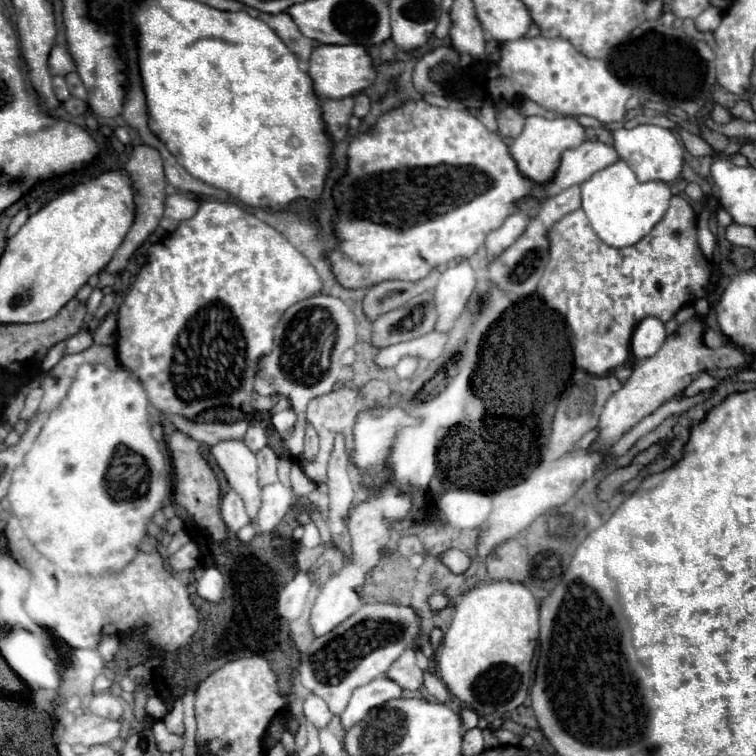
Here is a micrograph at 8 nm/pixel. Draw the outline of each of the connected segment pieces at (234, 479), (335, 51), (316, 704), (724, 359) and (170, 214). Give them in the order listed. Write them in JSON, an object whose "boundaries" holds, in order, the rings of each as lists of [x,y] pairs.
{"boundaries":[[[[225,440],[211,446],[211,454],[215,456],[219,468],[223,470],[229,486],[243,498],[245,508],[255,522],[255,514],[259,510],[261,488],[257,484],[257,458],[245,446],[243,440]]],[[[321,44],[311,54],[309,76],[313,78],[317,96],[345,98],[345,96],[355,96],[361,90],[365,90],[367,86],[371,86],[377,76],[377,70],[373,66],[373,58],[367,54],[367,50],[361,44],[347,44],[347,46]]],[[[313,694],[305,700],[305,708],[303,710],[305,710],[305,718],[315,728],[325,728],[331,722],[331,718],[333,718],[329,706],[319,696],[313,696]]],[[[693,316],[693,320],[679,326],[675,336],[669,336],[665,340],[665,344],[661,346],[661,350],[655,356],[645,358],[641,364],[637,364],[637,368],[633,370],[629,380],[621,386],[621,390],[611,394],[611,398],[607,400],[607,404],[605,404],[601,416],[599,416],[599,426],[597,426],[599,436],[591,444],[593,450],[607,452],[643,416],[651,414],[663,402],[681,394],[691,384],[691,380],[695,380],[701,372],[717,370],[717,368],[747,368],[747,366],[751,366],[747,362],[745,354],[735,346],[707,348],[703,338],[701,338],[703,332],[705,332],[705,318],[703,316]]],[[[171,194],[165,200],[165,214],[161,218],[161,228],[165,232],[173,232],[179,222],[191,218],[199,208],[199,202],[195,198],[189,198],[185,194]]]]}

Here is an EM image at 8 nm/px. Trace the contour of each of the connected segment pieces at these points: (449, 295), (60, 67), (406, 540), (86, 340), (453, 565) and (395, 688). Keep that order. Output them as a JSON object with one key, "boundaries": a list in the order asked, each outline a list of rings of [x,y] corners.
{"boundaries":[[[[467,260],[445,268],[439,276],[435,288],[435,306],[439,312],[439,320],[435,330],[447,332],[451,330],[453,322],[463,312],[473,288],[475,288],[475,270]]],[[[53,46],[51,48],[51,54],[49,54],[49,72],[53,76],[65,76],[69,72],[75,70],[75,64],[73,64],[73,58],[69,56],[67,48],[63,46]]],[[[403,534],[397,542],[397,552],[403,556],[403,558],[409,558],[411,554],[423,554],[423,544],[417,536],[413,534]]],[[[79,332],[79,334],[75,334],[75,336],[71,336],[71,338],[67,340],[67,348],[65,348],[65,352],[67,352],[67,354],[81,352],[81,350],[87,350],[91,344],[93,344],[91,334],[89,334],[89,332]]],[[[451,548],[451,550],[447,550],[445,554],[443,554],[443,564],[451,570],[451,572],[465,572],[467,568],[469,568],[469,564],[471,564],[471,556],[469,554],[465,554],[465,552],[461,552],[461,550],[455,550],[455,548]]],[[[387,676],[375,678],[369,684],[357,688],[349,700],[347,710],[341,714],[343,728],[351,728],[353,724],[361,722],[371,708],[377,708],[391,698],[401,698],[401,694],[403,694],[403,688]]]]}

